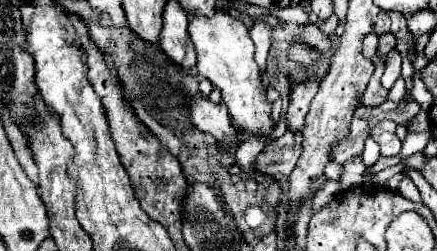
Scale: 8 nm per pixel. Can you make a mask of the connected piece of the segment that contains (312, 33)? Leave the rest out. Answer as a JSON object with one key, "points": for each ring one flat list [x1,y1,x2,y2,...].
{"points":[[318,24,304,26,304,28,302,28,302,38,304,38,310,46,316,46,318,50,328,50,328,48,332,48,328,36,318,28]]}

